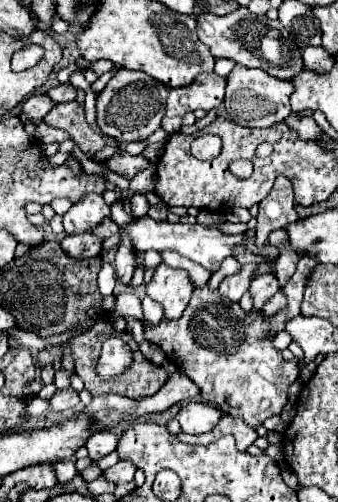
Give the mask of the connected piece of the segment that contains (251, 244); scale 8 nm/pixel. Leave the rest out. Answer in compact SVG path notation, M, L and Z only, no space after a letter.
M145 215L145 217L137 217L137 219L133 219L131 223L127 223L125 227L121 227L121 225L117 225L111 217L107 217L107 219L103 219L95 229L93 229L93 235L97 237L97 239L109 239L109 237L123 237L123 235L129 235L131 237L131 245L133 245L133 249L135 251L149 251L149 249L155 249L155 251L167 251L167 249L173 249L173 251L177 251L177 253L181 253L183 257L187 257L187 259L191 259L191 261L195 261L195 263L199 263L199 265L203 265L205 269L209 269L211 273L215 273L217 269L219 269L219 265L221 265L221 261L225 259L225 257L229 257L229 255L233 255L233 245L237 245L237 243L243 243L249 251L253 251L253 253L259 253L259 255L265 255L265 257L269 257L269 259L277 259L277 255L279 255L279 251L275 249L275 247L271 247L269 243L267 243L267 251L259 251L257 247L255 247L255 239L243 239L241 235L223 235L221 231L217 231L217 229L213 229L213 227L203 227L203 225L187 225L187 223L169 223L169 221L153 221L149 215Z

